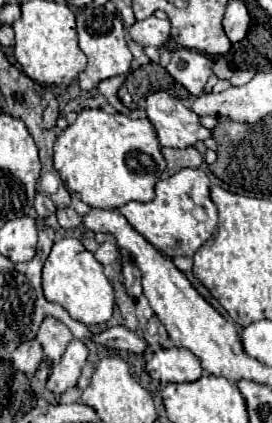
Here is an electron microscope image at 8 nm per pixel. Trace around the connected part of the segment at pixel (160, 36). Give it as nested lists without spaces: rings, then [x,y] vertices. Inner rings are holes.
[[[149,16],[145,20],[137,20],[129,28],[129,36],[141,46],[163,46],[171,36],[171,24],[169,20]]]

